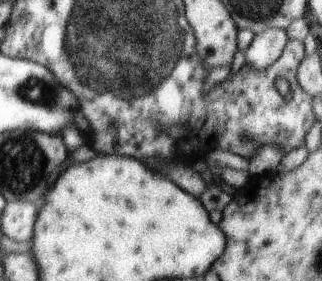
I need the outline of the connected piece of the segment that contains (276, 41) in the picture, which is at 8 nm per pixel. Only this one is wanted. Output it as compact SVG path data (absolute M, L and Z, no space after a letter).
M269 28L257 32L246 48L244 64L253 66L255 70L269 68L284 53L288 39L287 31L281 28Z

